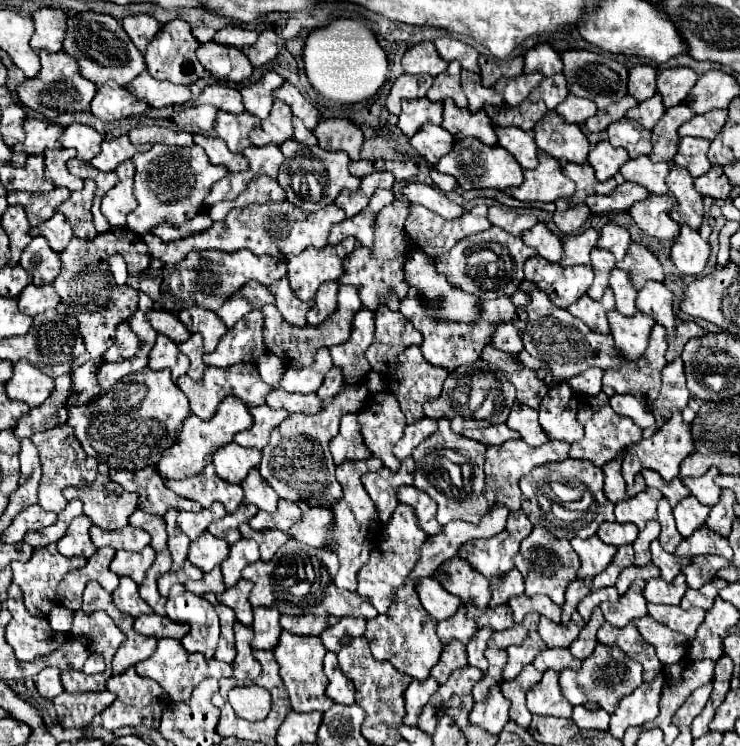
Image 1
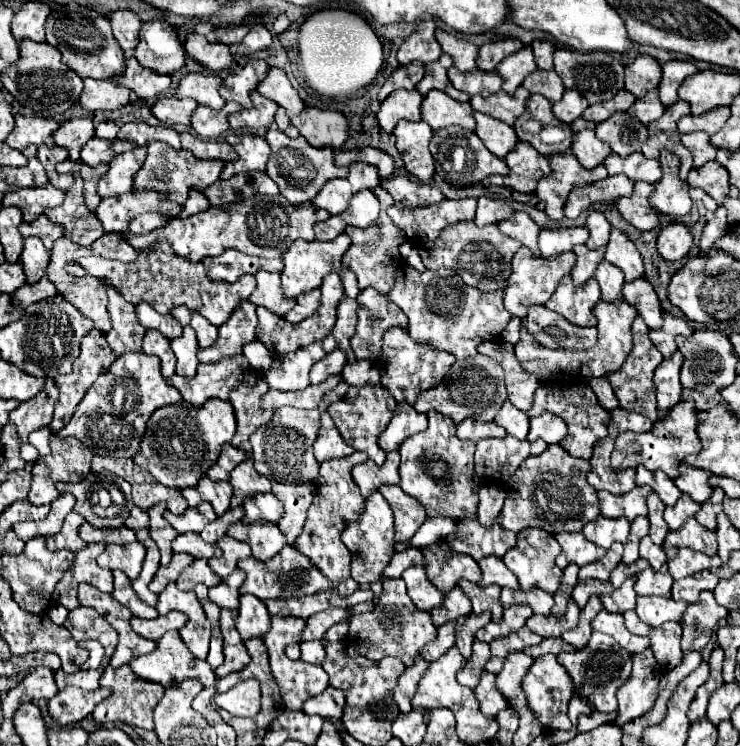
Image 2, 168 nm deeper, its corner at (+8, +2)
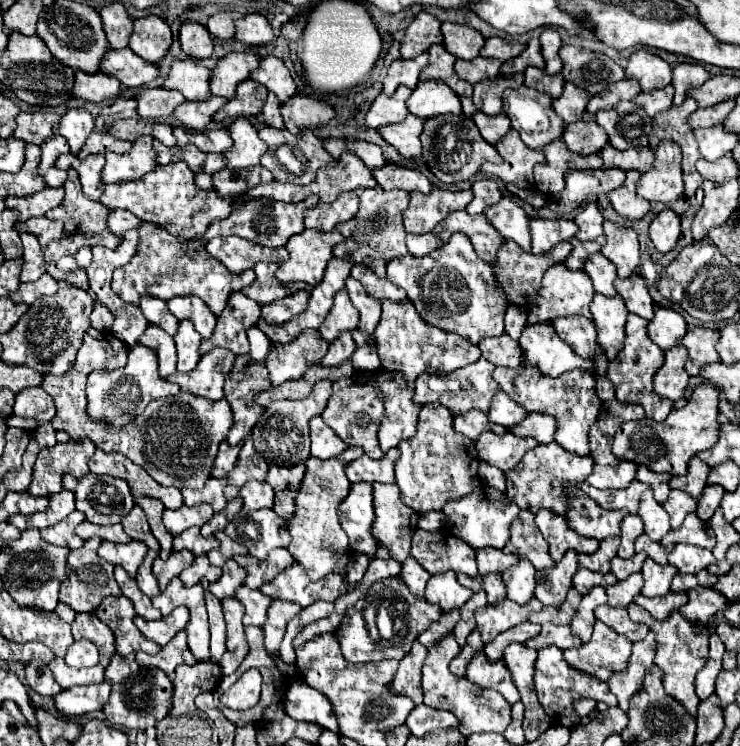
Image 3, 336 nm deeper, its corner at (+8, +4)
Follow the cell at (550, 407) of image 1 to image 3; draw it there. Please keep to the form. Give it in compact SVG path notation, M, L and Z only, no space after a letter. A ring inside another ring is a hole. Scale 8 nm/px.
M531 412L531 414L527 414L527 418L523 422L515 424L511 428L511 432L517 436L531 436L539 444L549 444L549 442L553 442L553 434L555 434L555 418Z

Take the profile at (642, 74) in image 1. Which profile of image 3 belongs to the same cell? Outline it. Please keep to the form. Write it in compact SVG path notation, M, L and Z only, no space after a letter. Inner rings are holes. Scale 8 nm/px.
M647 50L633 52L625 72L627 78L635 78L641 84L643 92L671 84L671 66Z

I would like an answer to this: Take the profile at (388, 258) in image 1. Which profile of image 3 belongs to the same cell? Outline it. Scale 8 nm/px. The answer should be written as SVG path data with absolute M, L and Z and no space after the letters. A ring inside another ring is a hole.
M381 186L375 188L359 188L355 190L359 198L359 212L351 222L343 222L337 230L343 234L343 242L333 248L337 258L349 258L353 262L363 262L373 268L379 278L385 278L385 266L393 258L393 254L409 254L405 246L405 230L403 230L403 210L407 208L409 194L403 190L383 190ZM383 216L381 220L375 220Z

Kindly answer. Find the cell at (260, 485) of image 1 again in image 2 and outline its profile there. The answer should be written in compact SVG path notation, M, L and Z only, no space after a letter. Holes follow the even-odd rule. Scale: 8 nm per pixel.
M251 458L245 460L243 464L239 464L233 472L231 472L231 478L229 478L231 486L233 486L233 500L231 500L231 508L237 508L237 506L243 506L243 500L245 498L251 498L255 494L261 494L261 492L271 492L271 482L257 474L253 464L251 464Z

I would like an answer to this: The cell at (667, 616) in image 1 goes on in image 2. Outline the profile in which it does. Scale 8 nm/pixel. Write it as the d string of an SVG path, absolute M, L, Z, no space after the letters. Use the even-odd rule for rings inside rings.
M639 596L637 598L637 616L649 626L661 626L665 622L681 622L683 612L687 610L687 602L659 596Z

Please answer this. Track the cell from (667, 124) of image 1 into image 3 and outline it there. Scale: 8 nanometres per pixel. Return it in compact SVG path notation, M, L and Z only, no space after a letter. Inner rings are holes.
M687 98L681 106L671 106L665 112L653 116L653 136L673 140L683 152L683 180L685 180L685 198L693 198L695 190L703 184L703 178L695 170L695 162L701 158L695 136L687 118L691 112L697 110L695 98Z

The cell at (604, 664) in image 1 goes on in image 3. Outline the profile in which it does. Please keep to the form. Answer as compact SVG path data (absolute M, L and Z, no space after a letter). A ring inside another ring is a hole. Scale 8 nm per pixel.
M597 620L591 640L579 648L565 650L563 654L573 668L607 682L615 670L623 670L627 666L631 656L631 640Z

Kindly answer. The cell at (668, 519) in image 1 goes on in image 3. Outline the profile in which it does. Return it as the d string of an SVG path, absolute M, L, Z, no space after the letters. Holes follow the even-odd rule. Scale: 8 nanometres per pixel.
M647 490L647 494L643 494L637 516L643 520L645 534L653 542L659 542L671 530L671 526L669 526L669 514L663 510L663 506L659 502L655 502L651 490Z

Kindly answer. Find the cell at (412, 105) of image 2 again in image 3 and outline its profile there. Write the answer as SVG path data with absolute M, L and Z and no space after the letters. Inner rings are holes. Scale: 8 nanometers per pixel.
M399 86L393 96L387 96L387 94L381 92L373 100L373 104L367 112L367 126L379 128L379 126L385 126L385 124L403 122L405 116L409 114L407 104L405 104L409 96L411 96L411 90L407 86Z

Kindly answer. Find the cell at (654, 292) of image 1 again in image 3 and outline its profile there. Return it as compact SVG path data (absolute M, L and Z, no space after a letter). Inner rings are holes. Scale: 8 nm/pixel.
M631 274L625 280L615 280L615 290L619 296L623 296L625 306L631 314L637 314L645 320L653 318L655 302L645 286L645 280L639 274Z

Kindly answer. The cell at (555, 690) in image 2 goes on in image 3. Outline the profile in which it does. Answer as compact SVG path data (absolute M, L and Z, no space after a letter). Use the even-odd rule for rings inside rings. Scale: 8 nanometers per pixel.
M547 646L539 650L537 670L535 670L535 690L551 722L567 728L575 728L579 724L579 714L573 710L575 700L591 698L595 702L605 702L607 706L617 706L617 698L615 694L611 694L609 686L605 682L599 682L597 678L591 678L589 674L583 674L581 670L573 670L573 666L567 666L567 660L563 658L561 648L557 646Z

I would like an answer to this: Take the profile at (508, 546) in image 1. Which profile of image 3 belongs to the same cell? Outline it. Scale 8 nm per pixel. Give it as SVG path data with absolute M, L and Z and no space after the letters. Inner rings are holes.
M481 486L479 490L475 490L475 494L467 494L457 502L447 502L447 506L443 506L441 512L447 516L447 528L451 534L465 540L471 548L481 550L485 546L503 548L507 544L509 526L517 518L519 508L505 496L505 492Z

